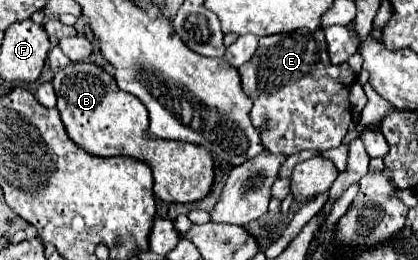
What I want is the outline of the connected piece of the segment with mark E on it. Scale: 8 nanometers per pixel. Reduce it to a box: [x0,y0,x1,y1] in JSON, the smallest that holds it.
[239,29,351,155]

